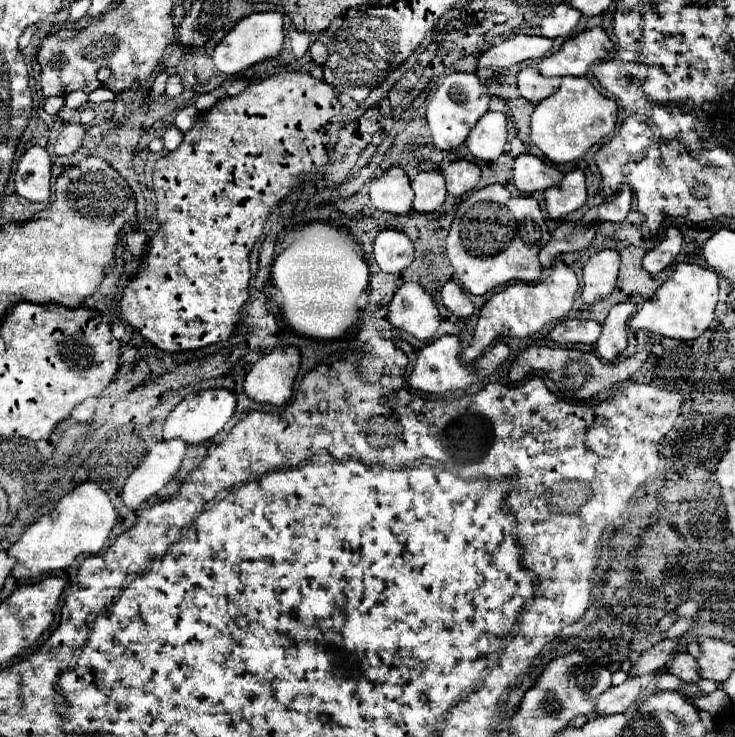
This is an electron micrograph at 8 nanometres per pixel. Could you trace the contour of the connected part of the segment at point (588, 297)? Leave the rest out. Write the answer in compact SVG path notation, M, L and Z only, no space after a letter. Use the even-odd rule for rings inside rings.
M601 250L589 258L583 268L583 300L587 304L595 304L609 296L615 288L619 272L619 252L617 250Z

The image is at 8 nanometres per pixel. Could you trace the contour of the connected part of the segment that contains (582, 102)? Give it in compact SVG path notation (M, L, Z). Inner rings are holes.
M563 78L559 90L539 102L531 114L531 140L553 162L567 164L581 160L601 138L609 136L617 124L617 104L599 94L589 78Z

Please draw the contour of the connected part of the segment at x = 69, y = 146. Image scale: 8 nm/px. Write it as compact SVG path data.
M65 124L63 130L59 132L55 144L53 144L53 150L57 156L67 156L67 154L73 154L79 146L81 146L81 140L83 140L83 132L85 128L81 124Z

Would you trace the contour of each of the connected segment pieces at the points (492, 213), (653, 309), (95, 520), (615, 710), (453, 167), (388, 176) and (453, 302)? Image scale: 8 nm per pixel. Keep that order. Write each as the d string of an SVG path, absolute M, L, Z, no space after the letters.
M493 184L475 190L459 204L447 236L447 254L459 284L469 294L487 294L511 282L537 282L541 278L537 254L549 238L541 206L533 196L513 196Z
M679 262L673 276L661 284L661 288L647 300L641 310L629 320L633 330L651 330L655 334L677 338L677 340L693 340L701 336L709 328L709 320L713 320L713 310L717 304L717 272L711 268L701 268L697 264Z
M95 482L77 484L67 496L63 496L51 512L41 516L35 524L31 524L25 534L7 550L9 556L17 558L13 568L13 576L21 578L41 578L49 572L63 570L73 564L79 554L99 554L117 524L115 508L107 496L107 492Z
M647 674L647 676L637 676L637 678L627 678L619 686L611 686L607 692L603 692L597 698L595 712L597 716L609 716L609 714L619 714L625 712L639 696L641 688L645 688L651 680L655 680L657 674Z
M455 160L445 170L447 192L453 196L463 196L471 192L481 178L481 168L469 160Z
M391 166L379 178L371 180L369 196L377 210L389 214L407 214L413 202L411 182L401 166Z
M453 280L441 288L441 300L445 308L449 308L459 318L467 318L473 314L473 302L469 300L469 294L463 292L463 288Z

